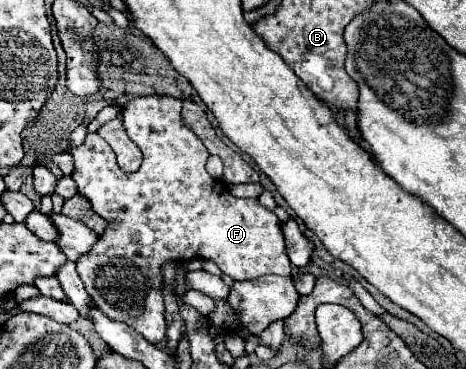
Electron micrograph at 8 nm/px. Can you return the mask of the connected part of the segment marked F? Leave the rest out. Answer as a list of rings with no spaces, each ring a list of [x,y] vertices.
[[[147,95],[133,97],[121,109],[123,123],[127,123],[129,139],[141,149],[143,163],[135,173],[119,169],[113,149],[99,133],[87,133],[79,147],[71,147],[69,153],[75,159],[73,179],[83,197],[89,199],[93,211],[109,221],[101,239],[77,261],[77,271],[89,291],[97,309],[101,309],[113,321],[121,321],[141,333],[149,343],[157,345],[165,341],[165,317],[163,317],[163,277],[161,265],[165,261],[189,261],[211,259],[233,281],[257,279],[269,273],[291,275],[291,261],[285,253],[281,221],[257,199],[233,197],[221,181],[213,179],[207,169],[207,149],[195,137],[195,133],[181,121],[181,99],[173,95]]]

